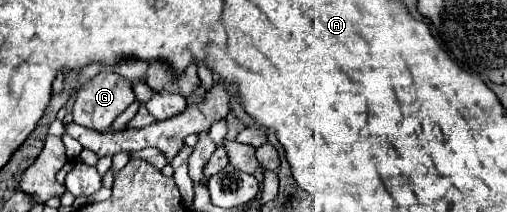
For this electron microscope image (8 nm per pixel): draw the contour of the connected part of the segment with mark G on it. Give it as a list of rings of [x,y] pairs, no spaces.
[[[103,71],[77,89],[73,121],[95,131],[107,131],[135,95],[131,83],[113,71]]]

